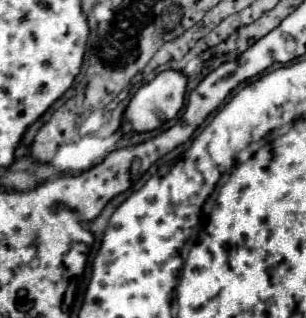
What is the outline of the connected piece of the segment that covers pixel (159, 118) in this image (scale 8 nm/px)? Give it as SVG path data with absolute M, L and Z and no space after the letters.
M164 70L134 94L126 108L124 120L130 122L136 132L156 130L180 112L184 94L186 74L178 70Z

